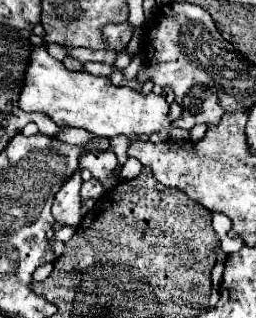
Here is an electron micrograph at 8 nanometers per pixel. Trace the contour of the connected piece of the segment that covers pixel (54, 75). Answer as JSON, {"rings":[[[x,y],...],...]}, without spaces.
{"rings":[[[44,47],[34,49],[30,69],[26,71],[26,87],[18,101],[24,111],[40,111],[52,117],[60,127],[82,127],[96,137],[114,135],[152,135],[160,129],[170,129],[170,105],[162,95],[140,93],[132,87],[116,87],[108,77],[96,77],[86,71],[68,71],[62,61],[48,55]]]}

